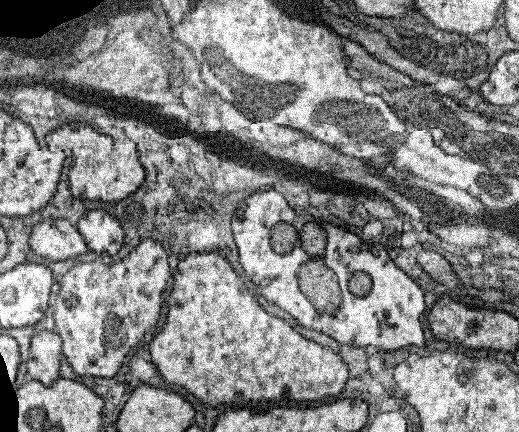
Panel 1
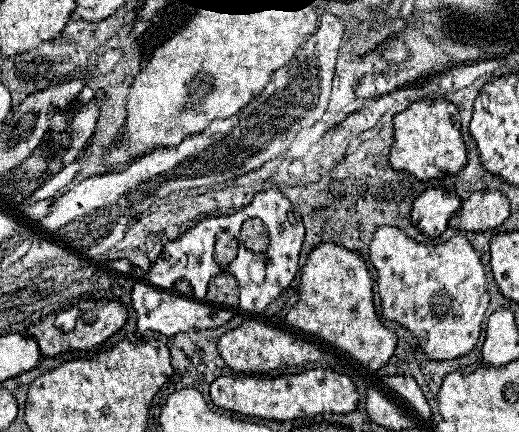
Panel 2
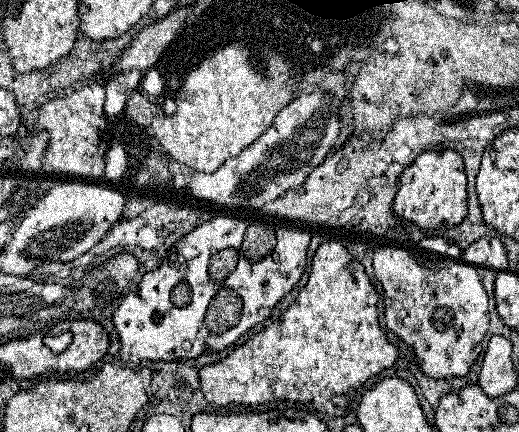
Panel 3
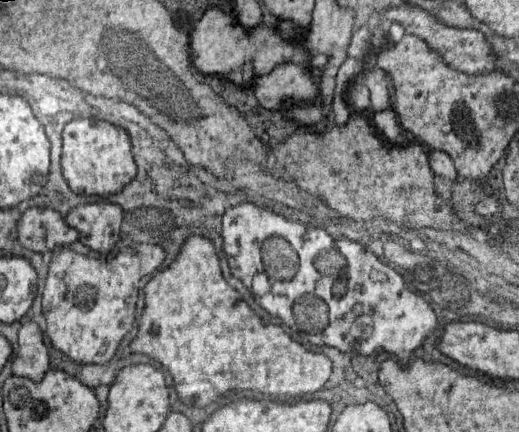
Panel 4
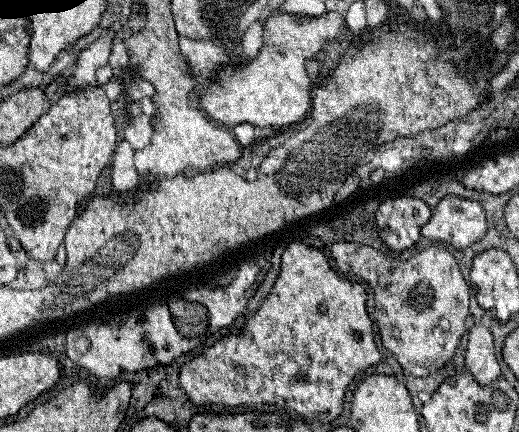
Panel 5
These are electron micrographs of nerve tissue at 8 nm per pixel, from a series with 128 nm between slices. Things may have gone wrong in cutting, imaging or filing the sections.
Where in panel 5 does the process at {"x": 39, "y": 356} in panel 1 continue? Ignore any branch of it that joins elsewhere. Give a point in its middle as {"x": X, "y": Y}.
{"x": 481, "y": 363}

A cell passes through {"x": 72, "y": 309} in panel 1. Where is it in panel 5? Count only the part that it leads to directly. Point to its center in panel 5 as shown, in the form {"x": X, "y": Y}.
{"x": 419, "y": 308}

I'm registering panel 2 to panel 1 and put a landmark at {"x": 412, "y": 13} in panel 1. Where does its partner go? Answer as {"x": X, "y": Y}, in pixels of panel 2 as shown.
{"x": 86, "y": 15}

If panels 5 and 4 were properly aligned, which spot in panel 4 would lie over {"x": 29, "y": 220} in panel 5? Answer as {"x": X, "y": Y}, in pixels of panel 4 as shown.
{"x": 484, "y": 157}

